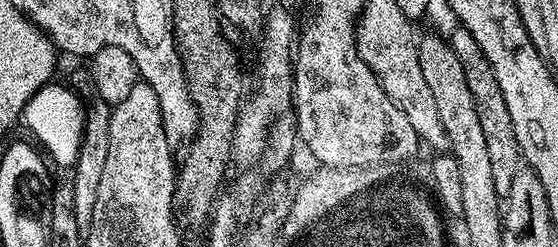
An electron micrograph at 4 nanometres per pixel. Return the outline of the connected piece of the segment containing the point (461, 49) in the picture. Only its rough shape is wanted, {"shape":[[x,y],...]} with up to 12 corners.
{"shape":[[470,30],[450,43],[486,133],[494,190],[510,194],[522,166],[498,78]]}

